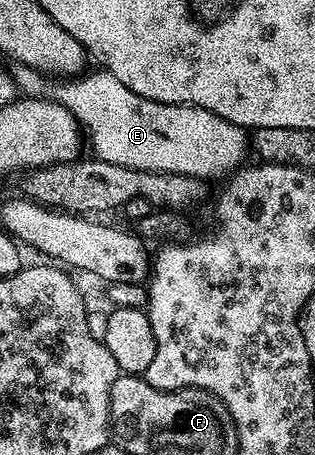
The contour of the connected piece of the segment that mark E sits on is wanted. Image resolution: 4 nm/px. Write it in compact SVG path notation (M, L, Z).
M102 69L60 83L54 98L71 110L96 159L137 171L208 177L234 172L249 155L248 132L209 109L146 99Z

